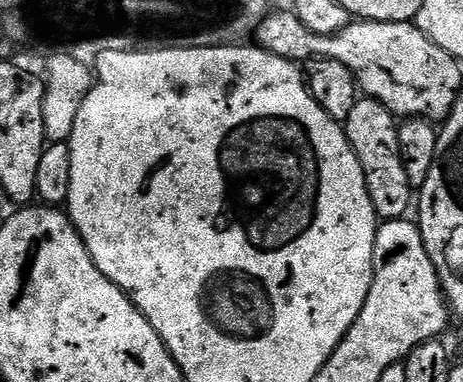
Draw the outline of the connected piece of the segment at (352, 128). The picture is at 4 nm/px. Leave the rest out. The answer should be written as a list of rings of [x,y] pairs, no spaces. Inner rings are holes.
[[[363,96],[352,107],[352,115],[344,123],[346,138],[364,171],[368,195],[372,199],[374,214],[382,221],[405,218],[412,209],[412,190],[408,174],[404,172],[404,159],[400,159],[399,122],[384,103]]]

